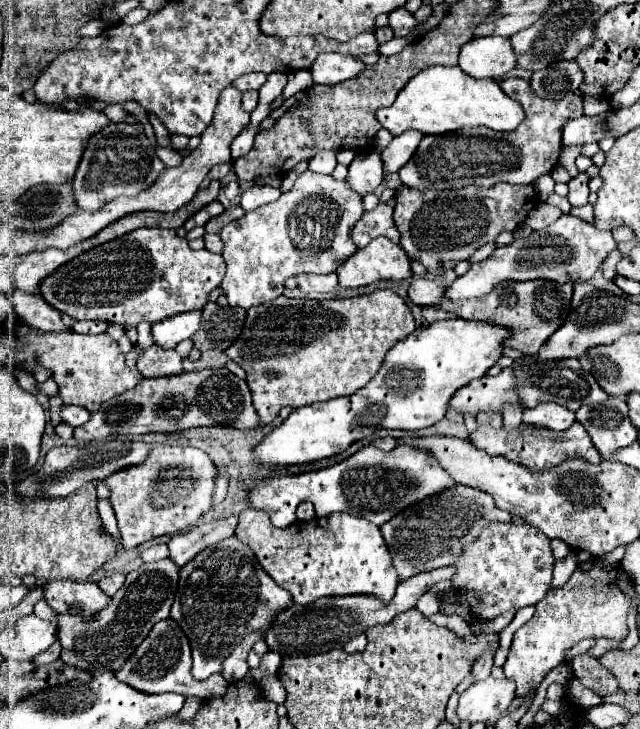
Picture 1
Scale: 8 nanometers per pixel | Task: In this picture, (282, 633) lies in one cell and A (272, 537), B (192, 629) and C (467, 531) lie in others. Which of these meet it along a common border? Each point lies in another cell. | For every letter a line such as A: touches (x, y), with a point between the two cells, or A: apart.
A: touches (351, 594)
B: touches (276, 616)
C: touches (427, 571)

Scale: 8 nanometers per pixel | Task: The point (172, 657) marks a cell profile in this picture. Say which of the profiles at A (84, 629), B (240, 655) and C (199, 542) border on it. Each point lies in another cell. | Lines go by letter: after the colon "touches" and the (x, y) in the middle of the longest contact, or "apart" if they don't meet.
A: touches (142, 642)
B: touches (224, 678)
C: apart

